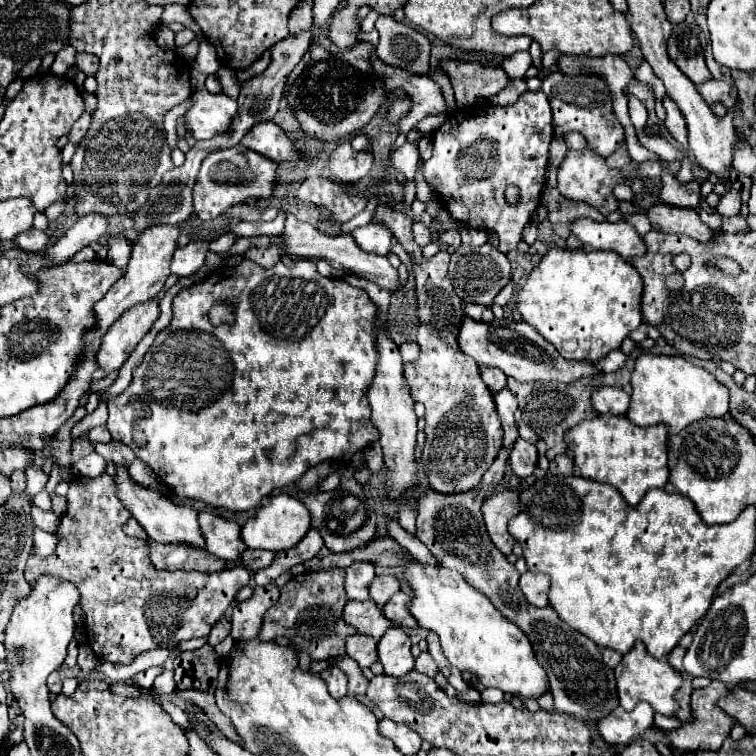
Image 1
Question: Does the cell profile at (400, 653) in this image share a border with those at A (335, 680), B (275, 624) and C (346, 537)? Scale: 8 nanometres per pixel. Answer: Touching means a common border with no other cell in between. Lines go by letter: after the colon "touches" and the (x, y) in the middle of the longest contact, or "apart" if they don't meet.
A: apart
B: apart
C: apart

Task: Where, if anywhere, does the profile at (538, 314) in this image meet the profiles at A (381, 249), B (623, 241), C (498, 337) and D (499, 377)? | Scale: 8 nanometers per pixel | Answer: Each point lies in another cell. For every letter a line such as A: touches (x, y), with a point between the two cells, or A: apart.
A: apart
B: touches (608, 249)
C: touches (551, 343)
D: apart

